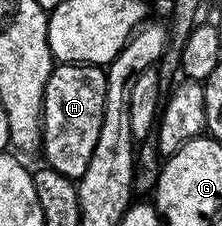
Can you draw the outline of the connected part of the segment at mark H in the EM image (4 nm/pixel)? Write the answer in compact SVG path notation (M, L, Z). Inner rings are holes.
M59 64L52 67L51 77L45 86L43 99L43 147L46 167L57 170L57 174L67 176L78 182L93 158L93 146L97 146L97 134L101 134L101 122L105 110L105 90L107 89L106 71L98 64Z

